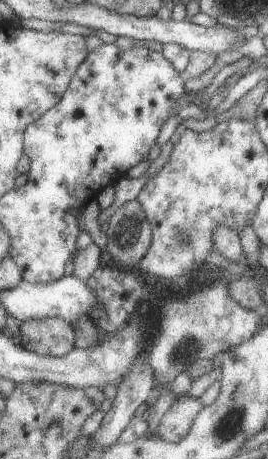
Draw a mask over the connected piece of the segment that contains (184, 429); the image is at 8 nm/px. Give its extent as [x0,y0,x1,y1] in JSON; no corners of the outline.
[157,397,204,443]

